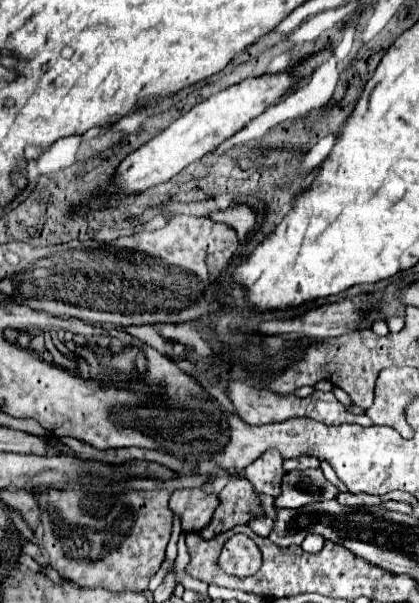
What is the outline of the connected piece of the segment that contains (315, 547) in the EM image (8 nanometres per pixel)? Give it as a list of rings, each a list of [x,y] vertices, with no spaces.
[[[309,535],[309,537],[305,537],[301,547],[309,553],[319,553],[323,549],[323,543],[325,543],[325,539],[321,535]]]

